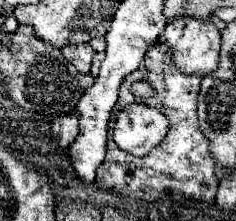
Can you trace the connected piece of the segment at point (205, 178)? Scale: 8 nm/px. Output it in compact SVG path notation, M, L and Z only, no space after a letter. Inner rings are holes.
M156 40L154 44L150 44L150 48L144 56L142 68L132 72L123 80L119 90L120 104L118 106L124 106L132 100L133 81L142 78L146 78L156 88L156 96L148 102L148 106L160 110L168 118L168 122L170 122L168 134L150 154L136 158L136 156L130 156L128 152L118 152L118 146L112 142L112 132L110 132L110 140L106 146L106 158L104 158L102 166L98 168L96 184L100 188L114 190L122 196L132 196L138 200L196 198L196 200L212 202L216 196L218 176L216 176L216 164L214 164L216 160L210 156L210 144L206 142L206 136L202 134L202 130L198 126L198 116L196 116L196 96L200 90L200 76L184 74L174 64L170 46ZM106 160L110 160L110 162L106 162Z

